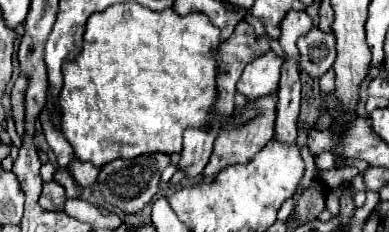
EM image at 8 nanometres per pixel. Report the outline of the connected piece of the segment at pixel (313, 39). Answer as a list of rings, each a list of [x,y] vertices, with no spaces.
[[[312,28],[308,34],[298,38],[296,46],[300,50],[300,66],[312,78],[326,74],[336,60],[336,44],[332,32]]]

